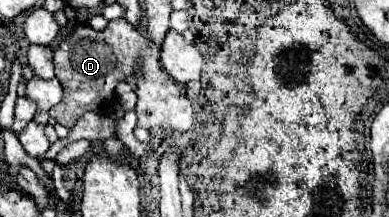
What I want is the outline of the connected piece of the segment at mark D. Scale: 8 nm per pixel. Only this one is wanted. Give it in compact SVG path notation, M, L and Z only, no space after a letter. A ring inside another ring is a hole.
M113 20L105 30L93 32L87 24L77 24L73 32L59 42L53 56L55 76L63 86L63 100L51 108L51 118L65 128L73 128L77 120L91 110L107 110L115 98L115 88L119 82L135 76L137 80L137 126L147 130L161 130L167 136L171 132L189 132L193 128L193 104L173 86L173 78L162 70L160 48L152 44L143 35L127 26L125 20ZM141 62L141 66L139 66ZM141 68L141 72L137 72Z

